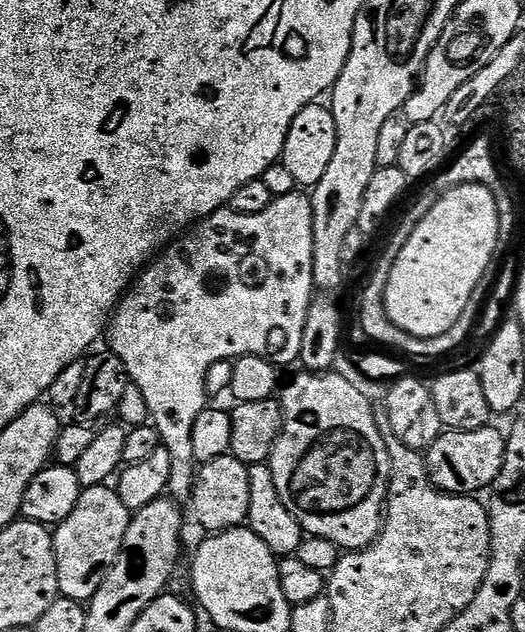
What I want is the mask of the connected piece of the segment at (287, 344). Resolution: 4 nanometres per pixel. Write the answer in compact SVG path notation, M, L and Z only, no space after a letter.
M295 192L288 196L275 198L264 212L256 216L237 214L235 210L223 208L214 214L203 218L189 232L170 243L151 261L150 265L138 275L136 281L126 291L121 302L118 303L112 321L108 326L108 338L110 334L109 349L126 369L126 377L140 392L144 392L144 400L148 403L150 422L160 432L162 447L172 456L172 476L170 477L169 497L174 500L186 500L194 493L194 480L196 477L196 463L192 452L192 428L196 424L196 416L207 409L208 395L206 393L206 373L212 364L217 362L229 362L236 358L242 358L246 354L266 358L279 368L297 363L300 359L300 344L304 340L304 320L308 316L308 308L315 297L314 277L312 276L312 204L310 195L306 192Z

